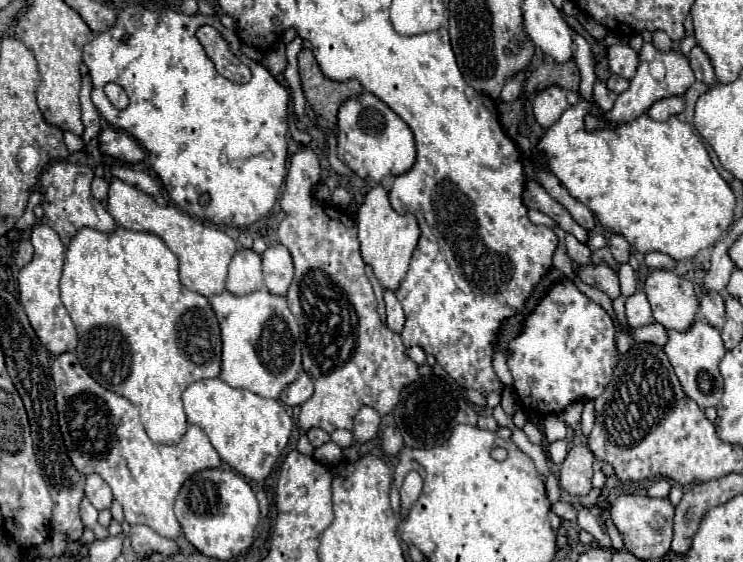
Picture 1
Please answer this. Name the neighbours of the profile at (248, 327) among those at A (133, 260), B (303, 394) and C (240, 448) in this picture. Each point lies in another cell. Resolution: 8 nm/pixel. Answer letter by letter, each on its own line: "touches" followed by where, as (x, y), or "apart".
A: touches (220, 334)
B: touches (289, 383)
C: touches (246, 389)

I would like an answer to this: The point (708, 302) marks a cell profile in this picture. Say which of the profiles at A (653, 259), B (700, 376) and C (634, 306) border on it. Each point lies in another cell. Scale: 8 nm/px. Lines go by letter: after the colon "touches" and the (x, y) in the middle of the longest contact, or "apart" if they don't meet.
A: apart
B: touches (710, 325)
C: apart

